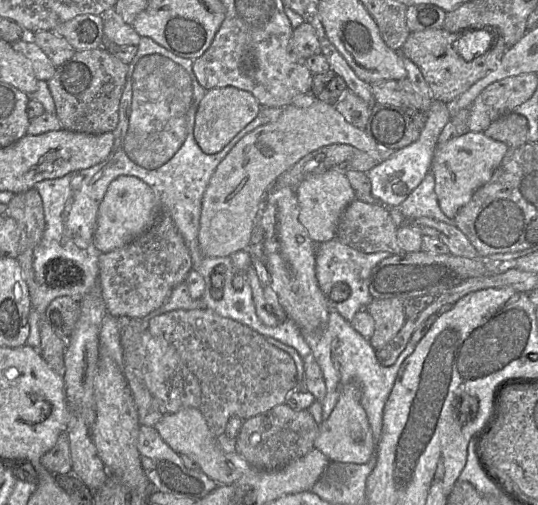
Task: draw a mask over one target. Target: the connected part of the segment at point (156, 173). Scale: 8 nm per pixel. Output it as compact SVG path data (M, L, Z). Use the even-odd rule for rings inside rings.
M140 37L139 44L137 45L137 52L136 52L135 56L133 57L133 59L128 63L128 72L127 72L127 76L126 76L126 83L125 83L125 86L124 86L124 89L123 89L123 92L122 92L122 96L121 96L121 99L120 99L120 104L119 104L119 121L118 121L118 125L116 126L116 128L112 131L115 140L114 140L114 144L113 144L112 150L111 150L110 154L108 155L108 157L107 157L104 161L102 161L101 163L99 163L99 164L97 164L97 165L95 165L95 166L92 166L92 167L90 167L90 168L88 168L88 169L83 169L83 170L79 170L79 171L74 171L74 172L68 173L67 175L65 175L65 176L62 177L62 178L50 179L50 180L43 180L43 181L37 183L37 184L34 186L34 188L39 192L39 194L40 194L40 196L41 196L41 199L42 199L43 209L44 209L44 217L45 217L45 224L46 224L46 226L45 226L45 230L44 230L44 233L43 233L43 236L42 236L42 239L41 239L40 243L35 247L35 249L34 249L34 251L33 251L33 268L34 268L34 272L35 272L35 278L36 278L36 281L37 281L37 286L36 286L36 292L35 292L35 293L33 294L33 296L32 296L32 310L31 310L31 312L30 312L30 315L29 315L30 334L29 334L29 338L28 338L28 340L27 340L27 344L28 344L28 345L31 345L31 346L36 347L36 348L39 348L39 347L40 347L40 344L41 344L40 318L42 317L42 315L45 314L45 312L46 312L47 308L49 307L50 303L51 303L55 298L60 297L60 296L70 296L70 297L74 298L75 300L81 300L82 297L85 296L88 292L90 292L91 289L96 285L96 283L97 283L97 281L98 281L98 278L99 278L99 271L100 271L100 268L99 268L99 259L100 259L100 255L102 254L102 253L98 250L98 248L96 247L96 245L95 245L95 243L94 243L94 232L95 232L96 224L97 224L98 209L99 209L99 206L100 206L100 204L101 204L101 202L102 202L102 200L103 200L103 198L104 198L104 196L105 196L105 194L106 194L106 191L107 191L109 185L111 184L111 182L112 182L114 179L116 179L117 177L121 176L121 175L129 175L129 176L135 176L135 177L140 178L141 180L143 180L144 182L146 182L147 184L149 184L149 185L152 187L152 189L158 194L159 199L160 199L160 203L161 203L161 212L163 212L163 213L165 213L165 214L168 214L168 215L172 218L172 220L173 220L173 222L174 222L174 224L175 224L177 230L179 231L179 233L180 233L181 236L183 237L183 239L184 239L184 241L185 241L185 243L186 243L186 245L187 245L187 247L188 247L190 256L191 256L191 260L192 260L192 270L198 272L198 273L203 277L203 279L204 279L204 281L205 281L205 289L204 289L204 293L203 293L203 295L202 295L202 297L201 297L200 299L192 299L192 298L190 297L190 295L189 295L188 288L187 288L186 284L185 284L185 283L179 284L179 285L177 285L177 286L172 290L172 292L171 292L169 298L165 301L165 303L164 303L161 307L159 307L158 309L156 309L155 311L151 312L150 314L148 314L147 316L145 316L145 317L143 317L143 318L131 318L131 317L128 317L128 316L122 316L122 317L116 318L116 317L114 317L114 316L112 316L112 315L110 315L110 314L108 313L108 314L104 317L104 319L103 319L103 321L102 321L102 324L101 324L101 329L102 329L102 331L101 331L100 337L99 337L99 352L100 352L102 355L110 357L110 358L122 369L122 371L123 371L123 373L124 373L124 375L125 375L125 372L124 372L124 360L123 360L123 356L122 356L122 355L123 355L123 350L122 350L121 343L120 343L120 323L129 323L130 321L135 321L135 322L146 322L146 323L148 324L148 322L150 321L151 318L153 318L153 317L155 317L155 316L158 316L158 315L161 315L161 314L164 314L164 313L167 313L167 312L170 312L170 311L178 310L178 309L185 309L185 310L188 310L188 309L209 309L209 310L212 310L213 312L215 312L217 315L219 315L219 316L221 316L221 317L225 317L225 318L232 319L232 320L234 320L234 321L237 321L237 322L239 322L239 323L241 323L241 324L243 324L243 325L246 325L246 326L250 327L252 330L258 332L259 334L263 335L264 337L272 337L272 338L274 338L274 339L276 339L276 340L278 340L278 341L280 341L280 342L282 342L282 343L284 343L284 344L287 344L287 345L289 345L289 346L294 347L294 348L301 354L301 356L302 356L303 358L305 358L308 354L312 353L312 350L311 350L310 345L307 343L307 341L305 340L305 338L304 338L303 335L301 334L300 329L297 327L297 325L294 323L294 321L293 321L292 319L289 318L288 320L286 320L285 322L281 323L280 325L278 325L278 326L276 326L276 327L269 327L269 326L266 326L266 325L259 319L259 317L257 316L257 313L256 313L256 308L255 308L255 304L254 304L254 301L253 301L253 294L252 294L251 283L250 283L250 280L249 280L249 279L246 280L245 285L244 285L244 287L243 287L241 290L235 290L235 289L233 288L233 284L232 284L233 281L230 282L230 283L223 283L223 280L220 278L220 275L215 275L214 277L215 277L215 279L217 278L217 283L220 282L220 281L222 282L222 286L221 286L221 287L218 287L218 286L217 286L218 291L220 290L220 291L222 292L222 296L221 296L221 298L218 299L218 300L213 299L213 297L211 296L211 287L212 287L212 283L213 283L213 274L214 274L214 272L218 272L221 268L222 268L222 269L224 269L224 268L233 269L234 267L230 264L230 262L228 262L228 261L231 260L230 256L229 256L229 257L212 257L212 258L209 258L209 257L205 257L205 256L203 255L203 253L201 252L201 249L200 249L200 246L199 246L199 242L198 242L198 233L199 233L199 226L200 226L200 216L201 216L203 195L204 195L204 192L205 192L205 190L206 190L206 187L207 187L207 185L208 185L208 183L209 183L209 181L210 181L210 179L211 179L211 177L212 177L214 171L216 170L216 168L217 168L217 166L220 164L220 162L227 156L227 154L232 150L232 148L233 148L233 147L234 147L234 146L235 146L235 145L236 145L247 133L251 132L252 130L254 130L255 128L257 128L257 127L259 127L259 126L261 126L261 125L263 125L263 124L268 123L268 118L267 118L266 116L264 116L264 113L263 113L264 107L261 107L261 108L260 108L260 112L258 113L258 115L256 116L256 118L255 118L254 120L252 120L248 125L246 125L246 126L245 126L245 127L244 127L244 128L243 128L243 129L242 129L242 130L241 130L241 131L240 131L240 132L239 132L239 133L238 133L238 134L237 134L237 135L236 135L236 136L235 136L235 137L234 137L234 138L222 149L222 150L220 150L219 152L216 152L216 153L214 153L214 154L207 154L207 153L203 152L203 150L200 148L199 144L197 143L197 141L196 141L196 139L195 139L195 136L194 136L194 126L195 126L195 116L196 116L196 113L197 113L197 109L198 109L199 104L200 104L200 102L201 102L201 100L202 100L202 98L203 98L203 96L205 95L205 92L206 92L207 90L199 83L199 81L198 81L197 78L196 78L196 75L195 75L195 73L194 73L194 71L193 71L193 61L194 61L194 60L192 60L192 59L182 57L182 56L180 56L180 55L178 55L178 54L176 54L176 53L174 53L174 52L168 50L167 48L165 48L165 47L163 47L162 45L158 44L157 42L155 42L155 41L154 41L153 39L151 39L150 37ZM62 263L65 265L66 270L68 270L68 271L83 271L83 275L82 275L80 281L79 281L75 286L59 287L59 288L53 290L53 289L50 287L50 271L51 271L51 273L52 273L52 272L54 271L54 268L57 268L58 265L62 265Z

